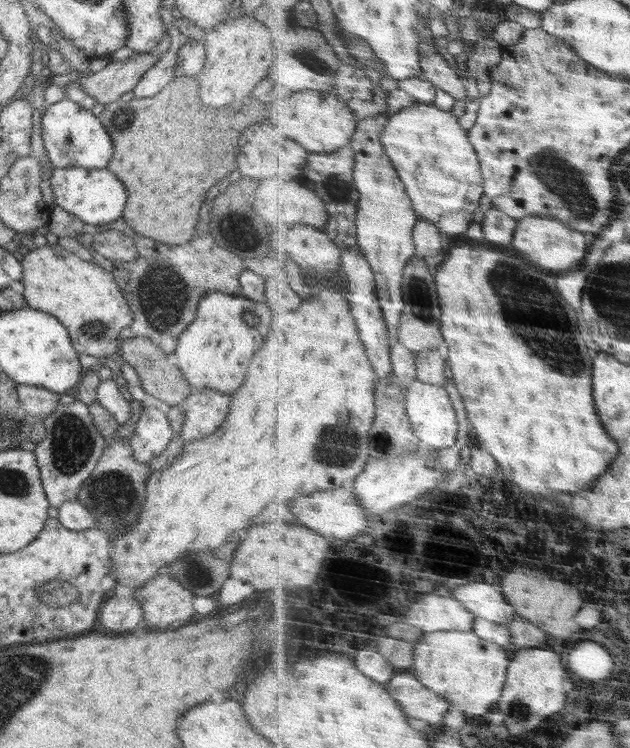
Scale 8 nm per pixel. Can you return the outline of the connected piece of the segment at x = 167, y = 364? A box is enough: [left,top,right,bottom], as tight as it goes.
[119,336,195,407]

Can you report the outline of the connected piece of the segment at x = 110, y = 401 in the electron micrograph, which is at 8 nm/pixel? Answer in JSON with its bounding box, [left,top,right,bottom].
[96,376,132,426]

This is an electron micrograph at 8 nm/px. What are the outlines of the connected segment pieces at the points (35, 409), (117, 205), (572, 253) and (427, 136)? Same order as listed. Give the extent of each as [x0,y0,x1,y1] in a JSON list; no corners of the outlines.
[[18,385,61,420],[50,167,128,226],[513,216,590,270],[382,102,487,239]]

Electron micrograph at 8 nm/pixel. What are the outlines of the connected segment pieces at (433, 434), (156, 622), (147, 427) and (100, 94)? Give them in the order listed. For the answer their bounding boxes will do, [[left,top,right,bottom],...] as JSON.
[[407,379,460,448],[133,576,197,630],[130,406,176,463],[78,52,156,104]]

